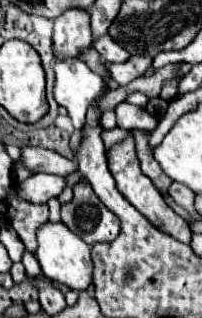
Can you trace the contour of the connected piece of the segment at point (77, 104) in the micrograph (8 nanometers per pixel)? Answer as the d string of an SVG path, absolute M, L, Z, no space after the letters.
M59 60L55 62L55 86L53 98L63 106L79 130L85 124L85 112L89 102L101 92L101 78L97 78L91 68L79 60Z

